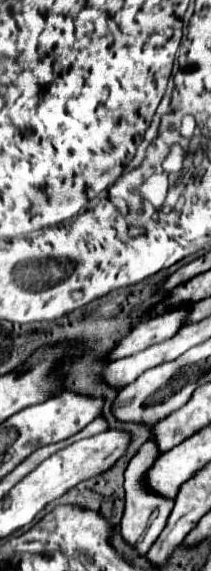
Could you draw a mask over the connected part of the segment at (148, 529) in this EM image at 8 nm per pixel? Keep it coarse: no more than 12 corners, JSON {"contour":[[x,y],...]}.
{"contour":[[151,438],[125,470],[121,534],[149,552],[175,500],[151,492],[147,472],[161,456]]}

